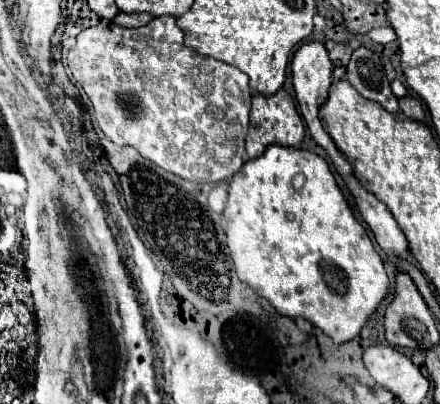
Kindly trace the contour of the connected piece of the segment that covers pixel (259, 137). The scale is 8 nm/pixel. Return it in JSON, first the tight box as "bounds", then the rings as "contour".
{"bounds":[246,89,304,159],"contour":[[[278,89],[274,95],[266,97],[266,95],[254,95],[252,97],[252,109],[250,109],[250,129],[248,129],[248,137],[246,137],[246,153],[250,159],[258,157],[264,153],[264,149],[272,143],[280,143],[280,145],[290,145],[290,147],[298,147],[300,141],[304,137],[304,121],[296,111],[296,105],[292,101],[292,97],[284,91]]]}

